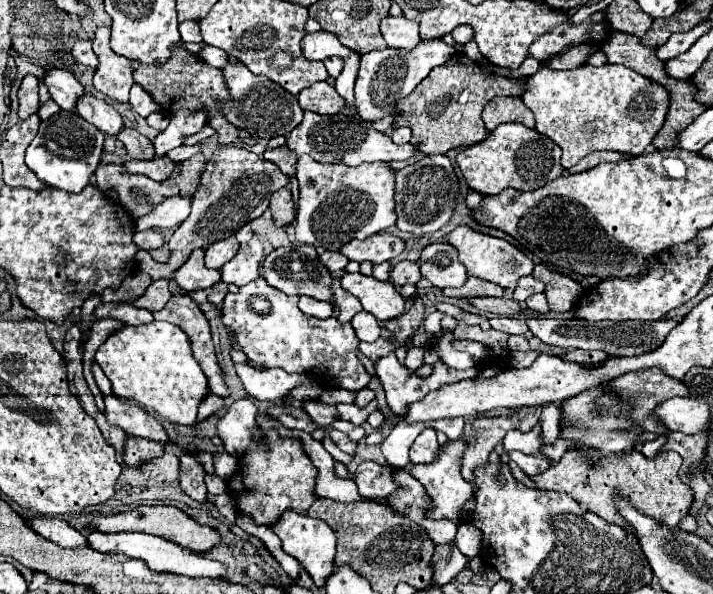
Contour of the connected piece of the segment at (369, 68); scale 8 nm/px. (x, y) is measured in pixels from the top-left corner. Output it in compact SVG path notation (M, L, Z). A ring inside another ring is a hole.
M434 39L428 43L420 41L416 49L412 51L382 49L382 51L370 51L370 53L360 55L360 69L358 69L356 87L354 87L354 107L358 115L366 121L378 121L392 115L396 109L396 103L408 97L416 89L416 85L424 77L428 77L428 73L434 67L444 65L452 53L454 53L454 47L448 47L442 39Z

